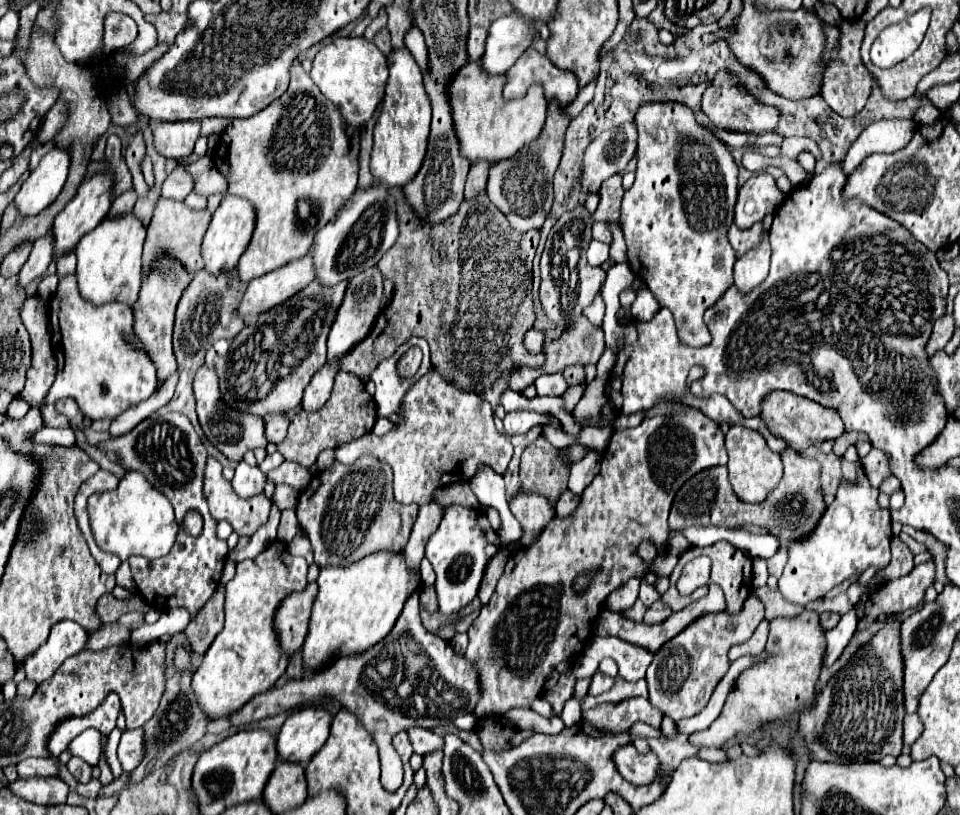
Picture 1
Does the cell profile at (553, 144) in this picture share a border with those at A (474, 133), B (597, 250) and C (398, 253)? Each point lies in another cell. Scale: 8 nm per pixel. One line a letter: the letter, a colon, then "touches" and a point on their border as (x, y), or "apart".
A: touches (530, 141)
B: apart
C: touches (506, 217)

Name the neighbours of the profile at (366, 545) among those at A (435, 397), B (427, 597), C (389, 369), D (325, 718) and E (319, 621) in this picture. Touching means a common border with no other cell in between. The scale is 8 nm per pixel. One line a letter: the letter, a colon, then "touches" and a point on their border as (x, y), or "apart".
A: touches (392, 475)
B: apart
C: apart
D: apart
E: touches (362, 557)

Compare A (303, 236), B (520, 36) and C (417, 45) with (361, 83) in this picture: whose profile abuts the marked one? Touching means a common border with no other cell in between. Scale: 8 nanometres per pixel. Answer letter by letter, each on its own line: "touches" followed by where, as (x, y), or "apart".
A: touches (332, 102)
B: apart
C: apart

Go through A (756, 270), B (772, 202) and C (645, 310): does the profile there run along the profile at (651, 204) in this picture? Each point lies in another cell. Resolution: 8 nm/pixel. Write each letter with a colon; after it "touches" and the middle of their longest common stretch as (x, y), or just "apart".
A: touches (732, 271)
B: touches (734, 206)
C: touches (653, 296)

